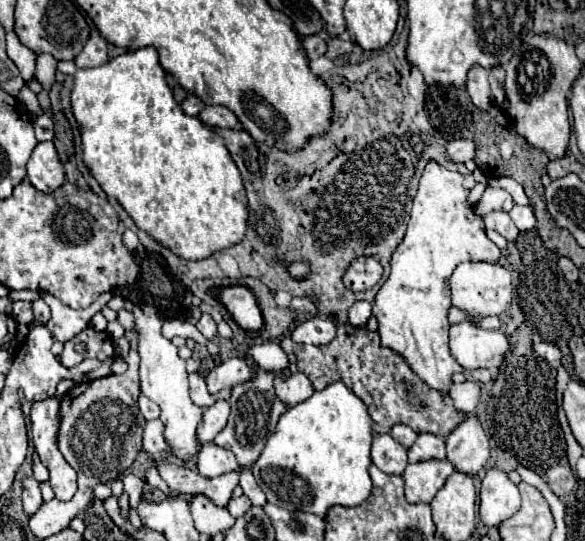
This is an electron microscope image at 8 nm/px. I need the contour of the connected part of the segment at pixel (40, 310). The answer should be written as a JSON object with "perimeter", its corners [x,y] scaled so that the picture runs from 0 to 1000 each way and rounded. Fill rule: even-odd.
{"perimeter":[[[60,555],[56,558],[56,584],[60,584],[60,595],[63,599],[80,599],[84,595],[84,566],[74,558],[74,555]]]}

